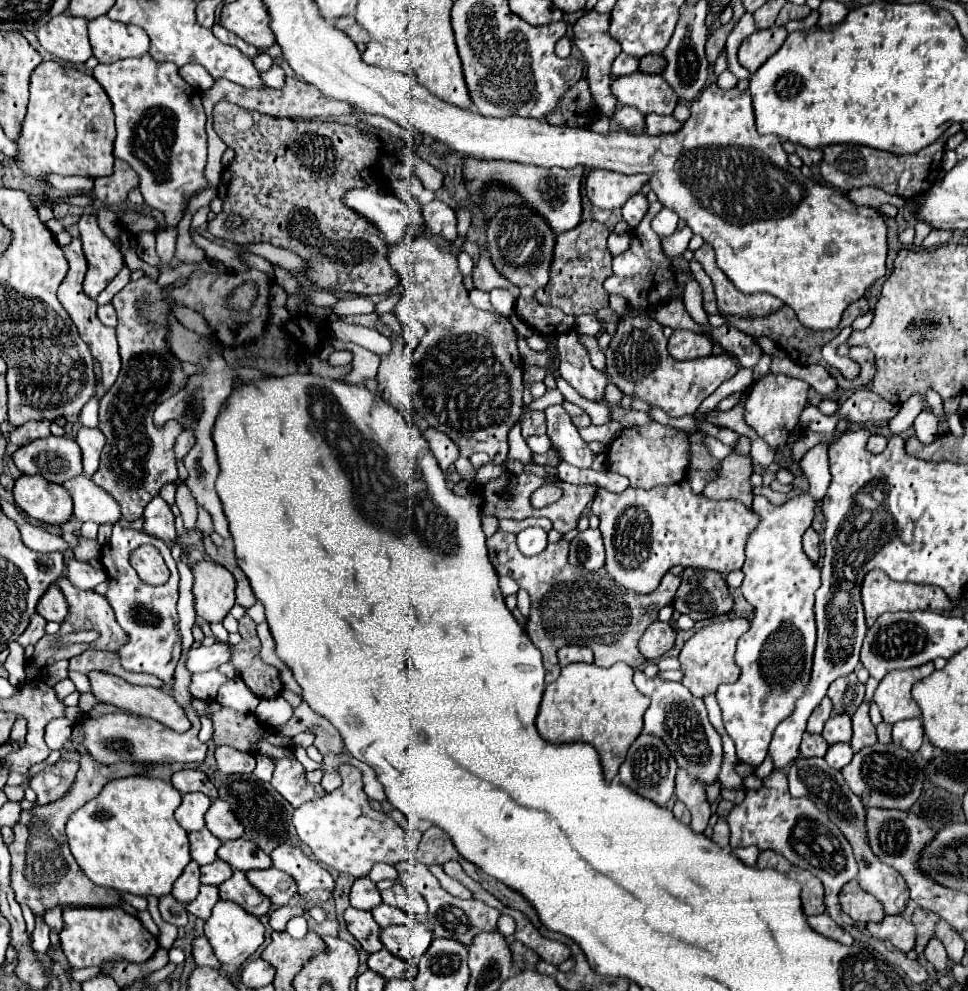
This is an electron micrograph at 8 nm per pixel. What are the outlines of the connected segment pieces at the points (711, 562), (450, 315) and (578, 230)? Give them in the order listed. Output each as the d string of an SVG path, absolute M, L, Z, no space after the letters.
M687 481L649 491L627 487L623 493L597 487L591 509L601 519L599 531L605 541L609 575L635 593L655 591L673 565L715 569L719 573L741 569L747 535L759 523L759 515L743 503L707 499L703 493L693 493Z
M405 235L403 241L395 243L395 245L389 245L387 243L387 261L389 265L397 271L399 279L401 279L401 299L399 299L399 305L403 305L405 309L409 309L413 313L413 317L417 317L417 321L421 321L427 329L427 333L423 335L419 347L415 349L413 353L413 371L415 371L415 391L413 391L413 407L419 415L423 415L423 419L429 423L429 427L445 433L447 437L451 437L451 441L459 447L459 453L461 455L471 455L475 451L485 451L493 463L503 463L507 459L507 433L509 429L517 423L519 415L521 415L521 409L523 409L523 367L521 367L521 361L519 361L519 351L517 351L517 337L515 337L515 331L513 331L513 325L507 321L507 317L499 317L499 315L493 315L489 311L481 311L477 307L473 307L473 303L469 301L469 291L463 287L463 275L457 267L457 257L451 255L451 253L445 253L443 249L439 249L433 241L425 239L423 235L419 237L409 237Z
M583 221L573 231L557 235L549 283L537 291L539 303L559 307L563 313L573 317L593 315L595 311L609 307L609 293L605 291L603 281L611 275L613 255L607 247L607 237L609 229L597 221Z

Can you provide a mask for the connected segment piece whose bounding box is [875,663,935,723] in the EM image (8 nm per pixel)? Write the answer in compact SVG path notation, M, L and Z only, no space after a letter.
M925 663L923 667L915 667L911 671L891 671L883 677L875 691L875 703L879 705L881 715L887 723L921 717L921 711L911 697L911 687L933 671L933 663Z

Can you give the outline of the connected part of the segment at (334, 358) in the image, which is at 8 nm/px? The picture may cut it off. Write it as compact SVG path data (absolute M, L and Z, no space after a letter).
M341 349L341 351L333 351L333 353L327 357L327 363L333 365L333 367L339 367L339 365L347 365L347 363L351 363L351 359L353 359L353 353Z

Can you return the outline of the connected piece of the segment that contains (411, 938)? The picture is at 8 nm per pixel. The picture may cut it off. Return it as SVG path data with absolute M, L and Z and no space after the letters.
M415 923L413 927L393 925L381 931L381 941L395 957L407 963L411 961L417 963L421 955L427 951L427 947L431 945L433 933L423 923Z

